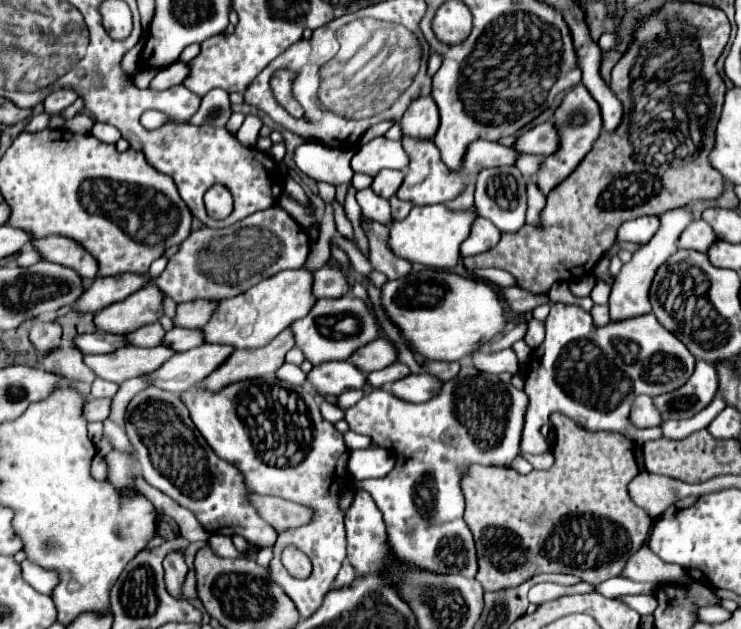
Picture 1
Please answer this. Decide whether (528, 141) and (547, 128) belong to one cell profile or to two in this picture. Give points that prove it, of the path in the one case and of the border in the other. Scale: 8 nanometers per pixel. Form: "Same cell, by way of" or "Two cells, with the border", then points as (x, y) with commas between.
Same cell, by way of (537, 132)

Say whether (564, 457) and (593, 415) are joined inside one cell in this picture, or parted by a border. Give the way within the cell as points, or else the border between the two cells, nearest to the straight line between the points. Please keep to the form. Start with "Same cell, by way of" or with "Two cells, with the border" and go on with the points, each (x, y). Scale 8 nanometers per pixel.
Two cells, with the border (569, 418), (588, 431), (613, 431), (624, 434), (636, 443), (638, 447)

